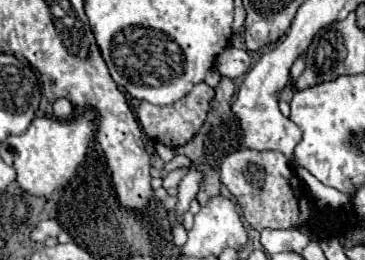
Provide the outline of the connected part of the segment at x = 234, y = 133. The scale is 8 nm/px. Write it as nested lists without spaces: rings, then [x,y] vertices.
[[[222,77],[220,85],[216,87],[216,97],[212,99],[212,107],[208,111],[208,117],[204,121],[204,125],[200,127],[200,131],[182,147],[176,149],[176,155],[186,155],[192,163],[192,167],[196,167],[202,175],[204,175],[204,181],[200,183],[200,191],[196,195],[196,199],[200,201],[200,205],[204,205],[212,195],[218,195],[220,193],[220,173],[218,173],[218,165],[220,161],[234,153],[238,147],[240,147],[240,123],[236,119],[236,115],[232,113],[230,109],[230,101],[234,97],[234,83],[232,79],[228,77]]]

